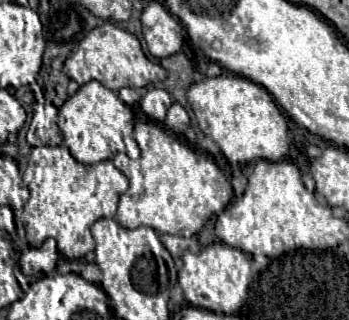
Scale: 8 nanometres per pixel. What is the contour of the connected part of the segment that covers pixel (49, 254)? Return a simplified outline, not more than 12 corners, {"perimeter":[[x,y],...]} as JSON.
{"perimeter":[[54,239],[20,257],[24,275],[54,271],[58,249]]}

